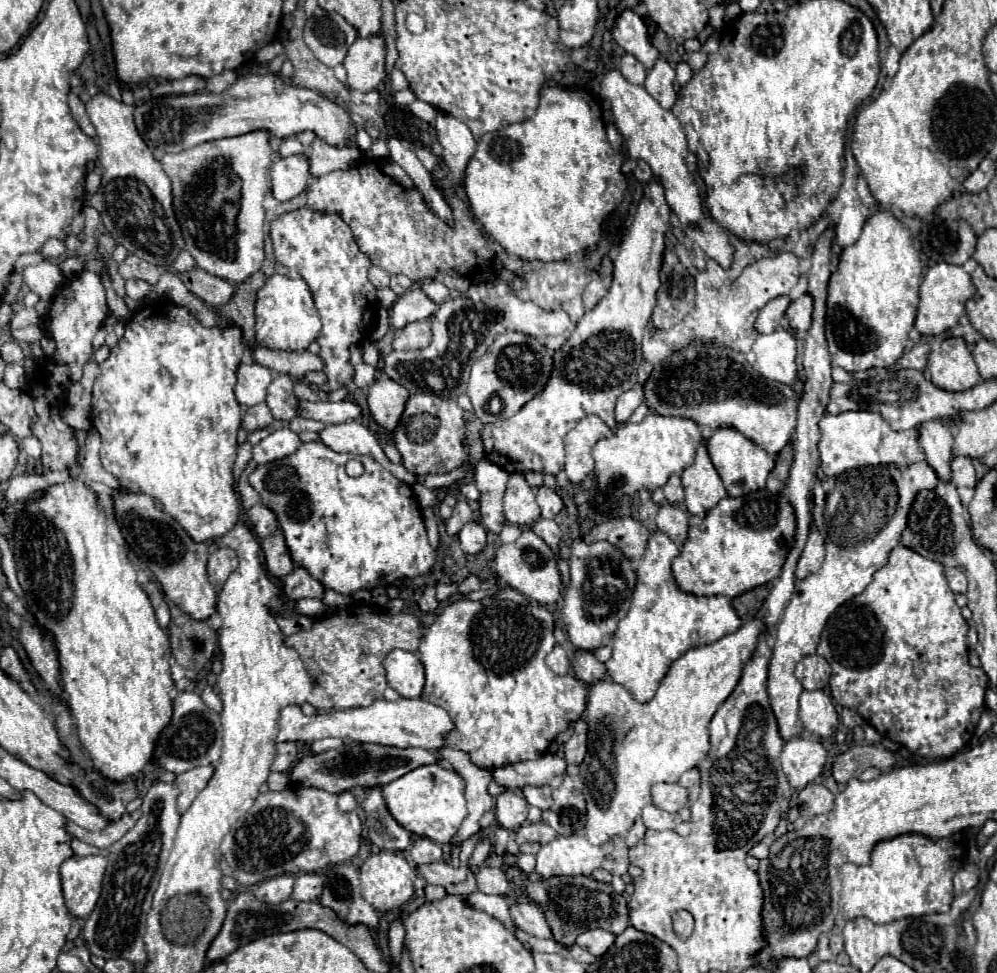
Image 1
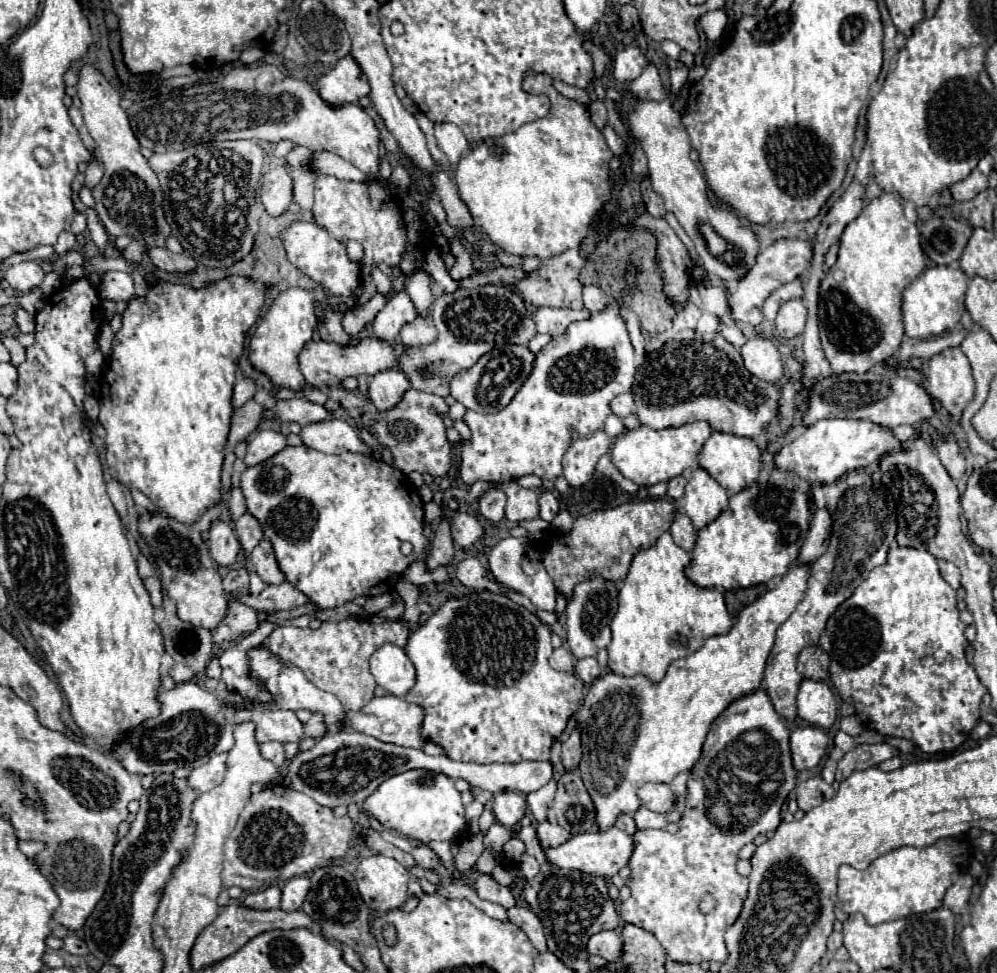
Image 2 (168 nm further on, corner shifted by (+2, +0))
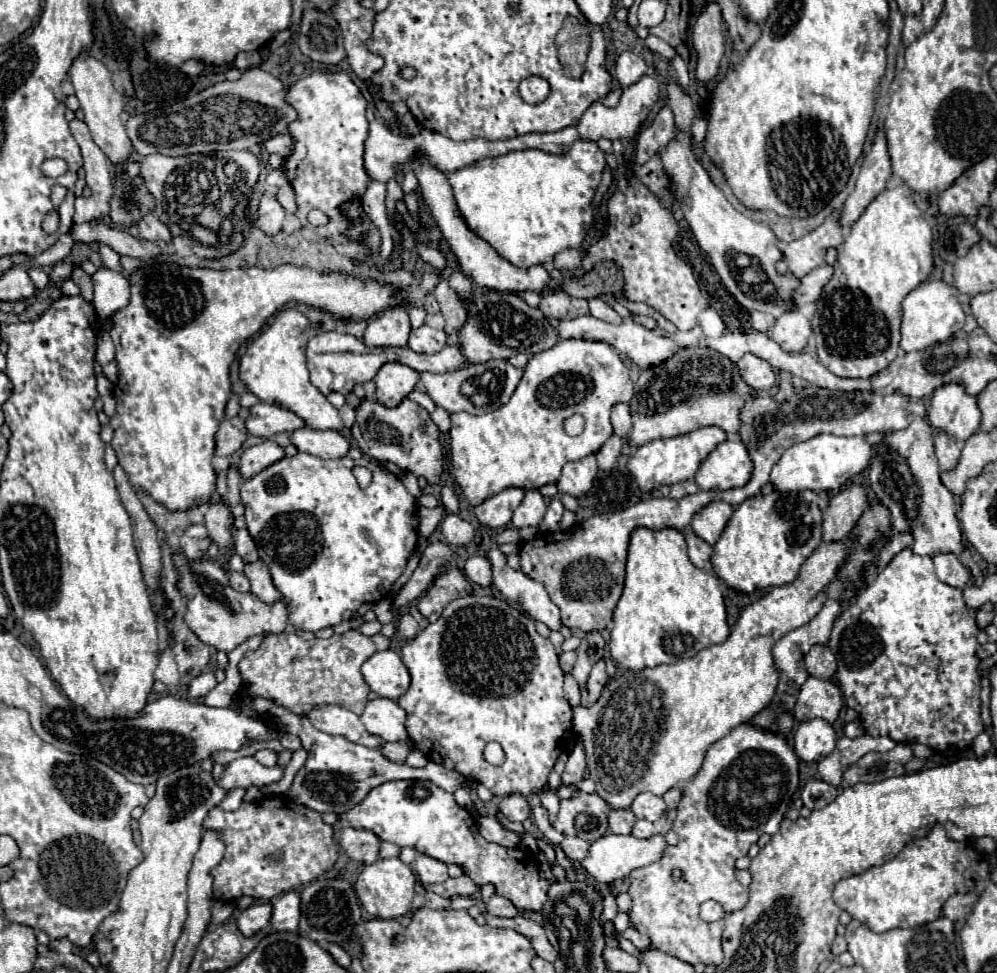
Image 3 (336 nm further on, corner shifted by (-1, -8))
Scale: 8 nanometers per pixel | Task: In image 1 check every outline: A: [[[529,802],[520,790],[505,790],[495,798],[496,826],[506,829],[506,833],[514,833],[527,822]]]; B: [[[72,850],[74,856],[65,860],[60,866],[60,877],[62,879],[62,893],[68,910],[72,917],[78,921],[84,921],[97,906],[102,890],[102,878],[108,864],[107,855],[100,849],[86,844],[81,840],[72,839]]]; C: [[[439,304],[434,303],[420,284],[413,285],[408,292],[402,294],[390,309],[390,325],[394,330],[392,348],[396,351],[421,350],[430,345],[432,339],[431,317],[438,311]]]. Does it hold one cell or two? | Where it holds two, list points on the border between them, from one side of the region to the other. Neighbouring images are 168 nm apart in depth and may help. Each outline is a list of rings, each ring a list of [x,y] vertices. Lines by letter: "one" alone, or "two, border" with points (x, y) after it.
A: one
B: two, border (104, 853), (85, 856), (74, 855)
C: two, border (429, 320), (426, 318), (412, 321), (394, 330)

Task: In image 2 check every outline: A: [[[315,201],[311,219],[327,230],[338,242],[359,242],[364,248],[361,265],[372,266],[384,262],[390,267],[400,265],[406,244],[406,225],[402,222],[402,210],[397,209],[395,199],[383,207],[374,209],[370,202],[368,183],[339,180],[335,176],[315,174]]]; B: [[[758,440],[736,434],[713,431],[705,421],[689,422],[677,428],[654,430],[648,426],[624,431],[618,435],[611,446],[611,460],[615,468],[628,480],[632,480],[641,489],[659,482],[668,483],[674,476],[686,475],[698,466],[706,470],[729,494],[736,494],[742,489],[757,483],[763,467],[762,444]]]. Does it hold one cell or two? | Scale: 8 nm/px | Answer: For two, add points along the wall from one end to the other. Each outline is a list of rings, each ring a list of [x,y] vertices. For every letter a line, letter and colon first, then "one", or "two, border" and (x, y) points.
A: one
B: two, border (713, 431), (699, 451), (696, 461), (698, 465)

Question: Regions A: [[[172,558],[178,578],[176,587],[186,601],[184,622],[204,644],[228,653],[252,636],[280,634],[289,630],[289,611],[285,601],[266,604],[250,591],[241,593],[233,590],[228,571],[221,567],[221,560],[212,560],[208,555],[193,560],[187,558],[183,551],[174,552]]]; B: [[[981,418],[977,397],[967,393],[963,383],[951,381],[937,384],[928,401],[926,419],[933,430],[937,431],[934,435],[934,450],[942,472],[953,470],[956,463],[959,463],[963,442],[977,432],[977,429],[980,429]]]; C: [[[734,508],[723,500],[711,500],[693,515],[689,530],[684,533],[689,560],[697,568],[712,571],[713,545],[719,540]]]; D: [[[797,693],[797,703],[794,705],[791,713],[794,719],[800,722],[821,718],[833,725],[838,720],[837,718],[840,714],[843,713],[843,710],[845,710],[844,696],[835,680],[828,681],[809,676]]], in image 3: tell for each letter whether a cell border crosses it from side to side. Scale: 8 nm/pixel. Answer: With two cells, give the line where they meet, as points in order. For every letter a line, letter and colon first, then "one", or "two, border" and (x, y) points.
A: one
B: two, border (937, 431), (943, 430), (962, 442)
C: two, border (689, 530), (693, 530), (712, 547)
D: one

